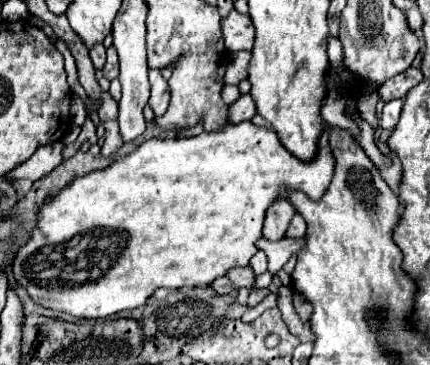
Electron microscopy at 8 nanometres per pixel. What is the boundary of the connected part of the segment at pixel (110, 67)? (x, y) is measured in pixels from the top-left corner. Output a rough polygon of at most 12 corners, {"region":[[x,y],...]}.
{"region":[[114,46],[108,48],[102,74],[112,80],[118,76],[118,54]]}

